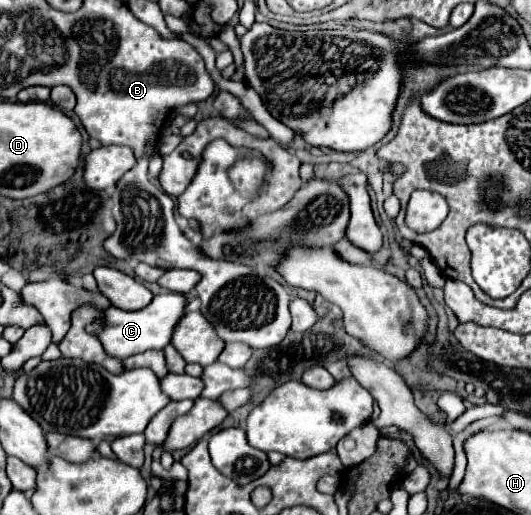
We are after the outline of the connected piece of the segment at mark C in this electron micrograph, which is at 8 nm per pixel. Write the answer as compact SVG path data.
M168 292L168 294L154 296L152 304L148 304L148 308L142 308L142 310L126 311L110 306L104 314L104 320L108 322L108 326L100 332L98 330L100 320L95 320L87 326L87 332L100 338L100 342L104 344L104 350L110 356L116 356L122 360L128 356L134 356L136 352L144 352L144 350L152 350L152 348L162 350L164 346L168 346L172 342L174 328L180 322L180 318L184 316L186 304L188 304L188 300L184 294Z

